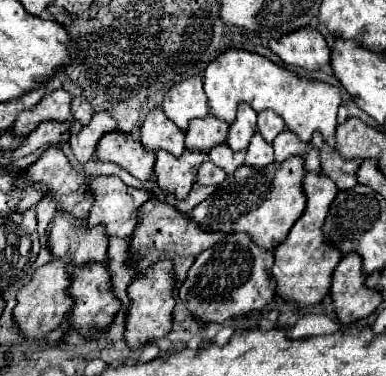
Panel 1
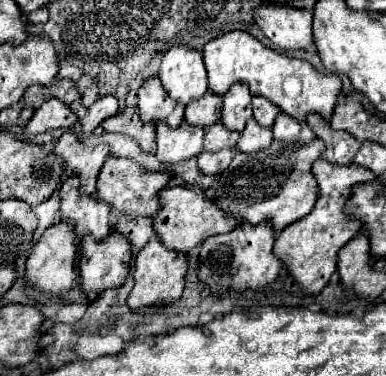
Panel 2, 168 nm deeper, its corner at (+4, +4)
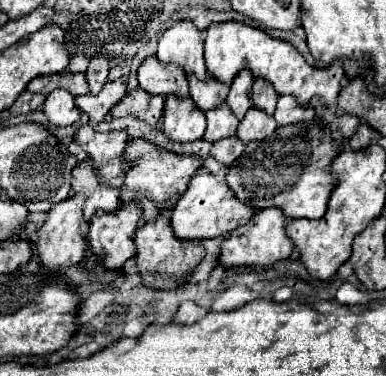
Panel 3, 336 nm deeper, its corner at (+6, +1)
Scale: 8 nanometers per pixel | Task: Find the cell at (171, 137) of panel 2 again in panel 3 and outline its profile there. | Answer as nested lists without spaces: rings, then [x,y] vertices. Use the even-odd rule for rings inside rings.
[[[169,96],[163,108],[161,130],[165,136],[169,136],[171,142],[187,144],[201,140],[205,132],[205,114],[195,108],[191,98],[179,100],[175,96]]]

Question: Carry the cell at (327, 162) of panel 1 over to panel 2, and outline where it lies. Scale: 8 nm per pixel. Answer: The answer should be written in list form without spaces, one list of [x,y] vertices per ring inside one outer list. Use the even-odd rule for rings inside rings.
[[[329,125],[317,127],[317,135],[325,141],[327,149],[323,153],[323,159],[329,163],[337,163],[337,165],[347,165],[353,161],[357,149],[359,149],[359,141],[355,137],[351,137],[351,133],[347,131],[335,131]]]

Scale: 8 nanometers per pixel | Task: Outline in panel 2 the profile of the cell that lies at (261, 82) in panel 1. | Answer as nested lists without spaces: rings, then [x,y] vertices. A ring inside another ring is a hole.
[[[229,31],[217,39],[211,39],[203,49],[203,59],[209,75],[209,89],[213,93],[225,95],[233,83],[245,81],[253,95],[261,95],[273,101],[283,113],[289,113],[299,121],[305,119],[311,111],[329,119],[335,109],[337,95],[341,93],[339,75],[323,75],[309,61],[285,57],[265,47],[247,31]]]

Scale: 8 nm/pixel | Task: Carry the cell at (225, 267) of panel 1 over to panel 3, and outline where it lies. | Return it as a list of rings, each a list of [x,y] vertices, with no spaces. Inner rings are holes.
[[[267,208],[257,212],[245,226],[235,228],[223,242],[221,242],[221,254],[219,264],[223,268],[235,268],[235,266],[259,266],[269,268],[275,262],[287,260],[293,252],[293,242],[285,236],[285,216],[279,208]]]

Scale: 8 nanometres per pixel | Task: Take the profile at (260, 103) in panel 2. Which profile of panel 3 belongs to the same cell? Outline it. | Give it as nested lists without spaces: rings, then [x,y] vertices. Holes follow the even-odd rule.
[[[257,78],[255,84],[253,84],[253,94],[251,94],[251,98],[253,98],[253,104],[255,104],[257,108],[261,108],[265,114],[273,114],[273,110],[275,110],[275,106],[277,106],[277,94],[275,94],[275,90],[271,88],[269,82]]]

